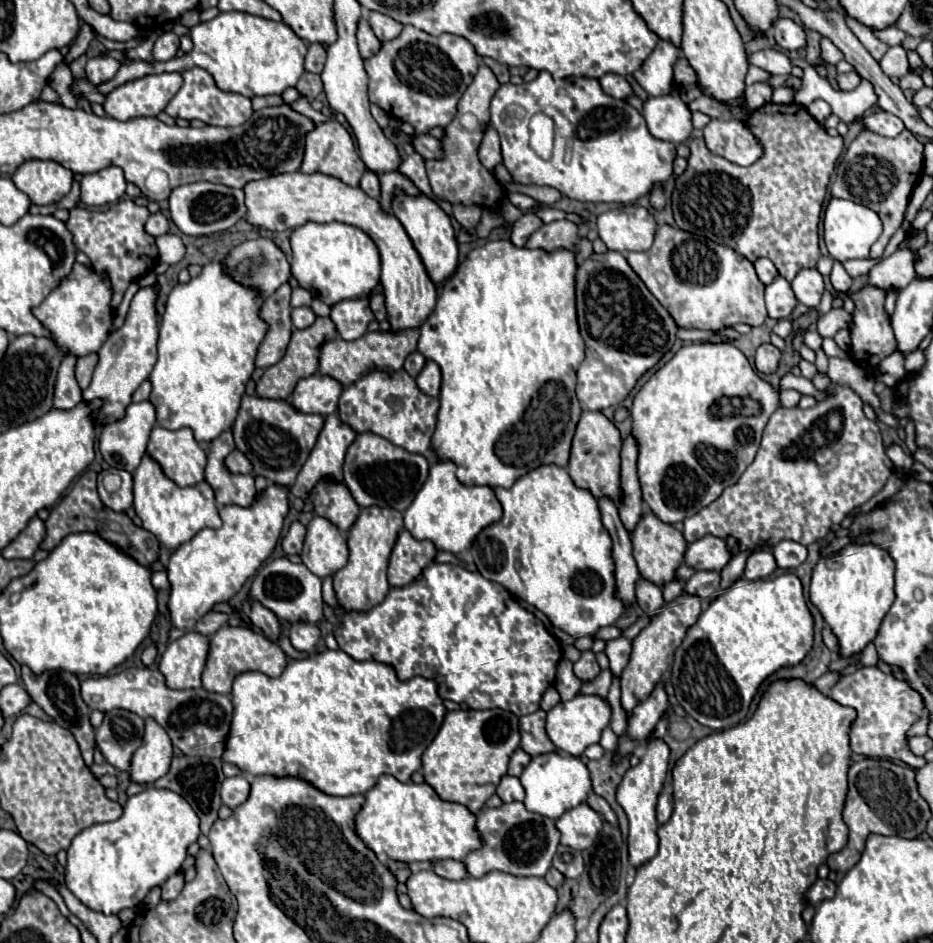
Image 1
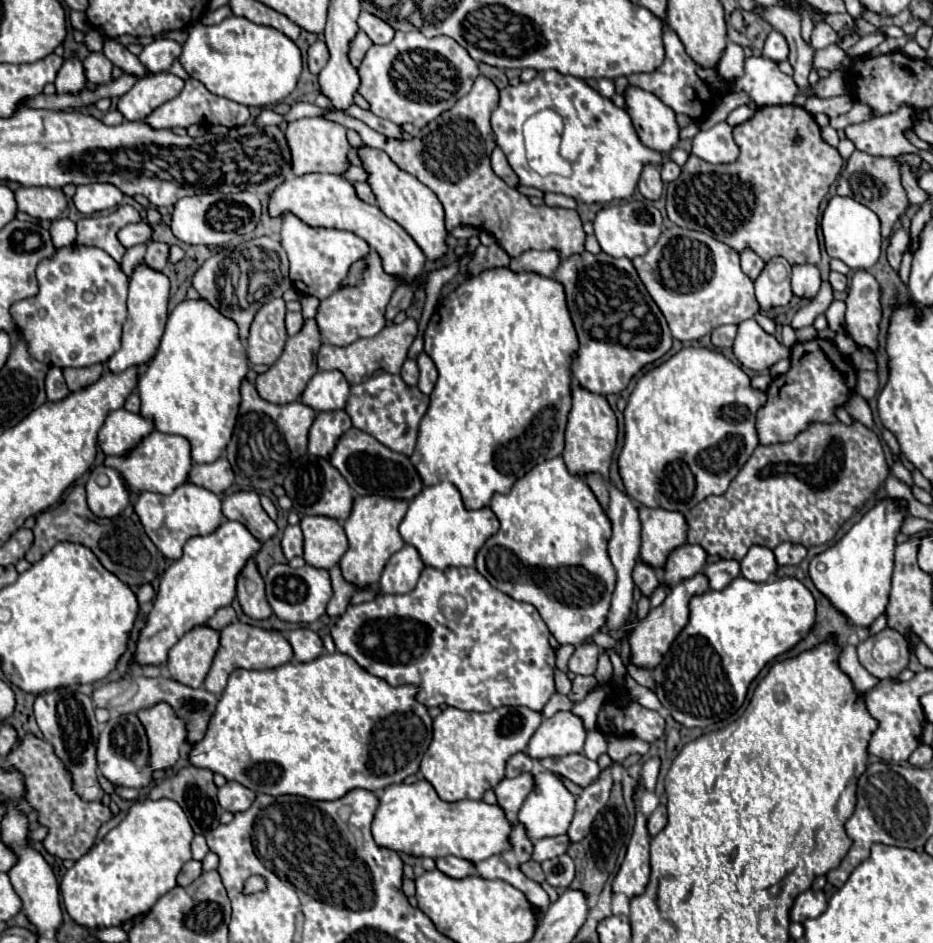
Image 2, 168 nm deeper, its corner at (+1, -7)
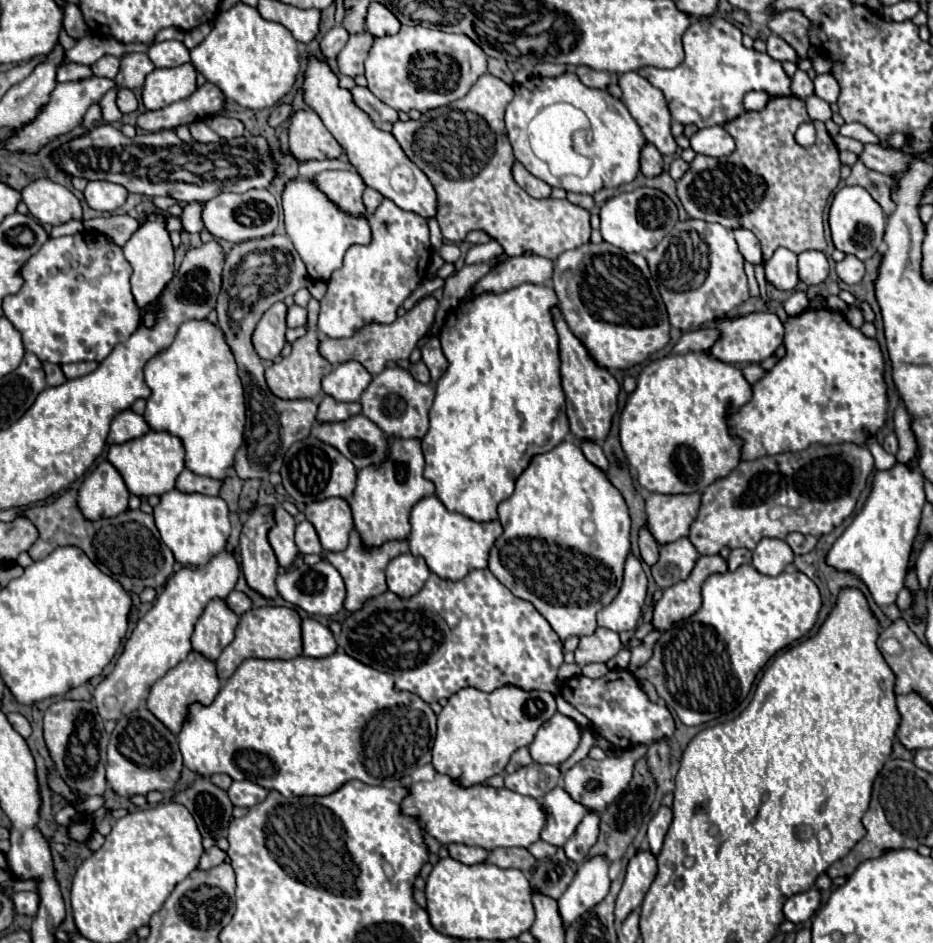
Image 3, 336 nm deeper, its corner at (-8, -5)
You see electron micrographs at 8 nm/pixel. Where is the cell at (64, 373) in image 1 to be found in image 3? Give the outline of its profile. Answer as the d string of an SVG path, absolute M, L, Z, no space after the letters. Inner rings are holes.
M44 363L44 371L46 371L46 381L48 381L48 387L56 387L56 385L62 385L66 381L60 365L54 365L54 363Z

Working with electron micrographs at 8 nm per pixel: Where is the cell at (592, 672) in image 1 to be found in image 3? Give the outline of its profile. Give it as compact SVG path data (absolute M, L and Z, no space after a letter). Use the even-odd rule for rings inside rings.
M598 627L594 635L580 637L580 645L574 651L574 655L576 655L576 663L582 667L588 663L608 663L620 649L622 643L618 635L610 629Z

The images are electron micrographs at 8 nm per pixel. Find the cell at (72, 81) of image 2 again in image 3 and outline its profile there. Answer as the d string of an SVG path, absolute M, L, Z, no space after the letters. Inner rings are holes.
M94 75L88 77L88 79L78 79L78 81L68 81L68 83L56 85L56 89L50 95L48 109L42 109L38 113L38 117L34 119L34 123L30 123L22 131L18 131L8 141L8 149L14 149L14 151L38 151L42 145L46 145L54 137L58 137L62 133L74 129L78 125L78 121L84 117L86 109L92 103L98 103L110 87L114 87L114 81L112 79L102 79L102 77L94 77Z

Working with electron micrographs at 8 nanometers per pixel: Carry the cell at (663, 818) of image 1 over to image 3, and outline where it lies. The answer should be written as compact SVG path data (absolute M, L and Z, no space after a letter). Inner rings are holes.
M660 807L658 813L652 817L652 821L648 823L648 845L650 845L650 851L654 855L658 855L658 851L662 849L662 841L664 841L664 835L668 831L672 823L672 811L670 807Z

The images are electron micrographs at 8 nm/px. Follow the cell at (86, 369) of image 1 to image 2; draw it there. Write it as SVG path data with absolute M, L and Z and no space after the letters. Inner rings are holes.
M91 365L91 367L81 367L81 369L73 369L67 367L63 369L63 377L67 381L69 391L79 391L83 387L87 387L89 383L95 383L103 373L103 365Z

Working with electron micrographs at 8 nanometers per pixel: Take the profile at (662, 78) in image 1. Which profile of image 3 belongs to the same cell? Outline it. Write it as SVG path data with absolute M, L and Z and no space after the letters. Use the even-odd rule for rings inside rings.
M720 17L692 21L682 37L682 43L686 57L678 67L642 67L638 71L638 75L664 93L672 119L682 125L692 123L696 127L712 127L736 119L742 115L742 97L748 91L766 91L770 97L792 95L792 77L784 73L782 63L768 57L768 53L746 49L742 45L740 29Z

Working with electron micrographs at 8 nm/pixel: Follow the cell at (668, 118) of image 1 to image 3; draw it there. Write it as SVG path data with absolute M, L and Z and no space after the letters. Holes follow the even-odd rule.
M634 71L620 75L618 83L622 89L622 101L630 115L638 121L646 141L654 143L662 155L676 153L678 145L670 131L672 115L664 93Z

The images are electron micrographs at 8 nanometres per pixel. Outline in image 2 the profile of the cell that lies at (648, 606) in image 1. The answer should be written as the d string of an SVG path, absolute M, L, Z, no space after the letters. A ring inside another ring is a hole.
M639 559L639 563L635 565L635 571L633 571L633 581L641 589L643 595L653 595L653 591L659 585L659 575L651 565L647 565Z

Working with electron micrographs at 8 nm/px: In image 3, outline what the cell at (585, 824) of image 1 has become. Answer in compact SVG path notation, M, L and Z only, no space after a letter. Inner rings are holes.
M538 839L534 845L528 847L528 851L530 851L538 861L542 861L542 859L550 859L552 855L556 855L556 849L558 849L558 847L548 845L548 843L542 841L542 839Z

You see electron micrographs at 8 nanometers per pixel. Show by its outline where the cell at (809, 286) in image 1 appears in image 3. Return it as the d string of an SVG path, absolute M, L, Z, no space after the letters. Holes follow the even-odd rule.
M804 251L798 255L798 275L808 287L820 285L828 277L828 259L820 251Z

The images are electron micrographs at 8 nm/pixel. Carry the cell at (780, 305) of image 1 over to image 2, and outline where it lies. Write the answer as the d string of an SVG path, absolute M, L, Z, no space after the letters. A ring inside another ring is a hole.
M783 257L769 259L761 271L761 275L755 279L755 297L763 311L785 307L793 293L791 293L791 265Z

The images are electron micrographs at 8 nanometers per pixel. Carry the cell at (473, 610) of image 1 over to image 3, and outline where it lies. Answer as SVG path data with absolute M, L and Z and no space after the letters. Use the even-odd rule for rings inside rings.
M474 569L460 581L442 579L432 573L426 585L408 599L398 597L392 591L368 599L362 609L346 617L342 623L338 645L360 663L392 673L396 689L416 693L426 703L448 699L468 687L492 693L494 689L514 685L524 691L560 693L556 673L564 661L562 641L530 601L512 595L512 591L504 587L488 569Z

